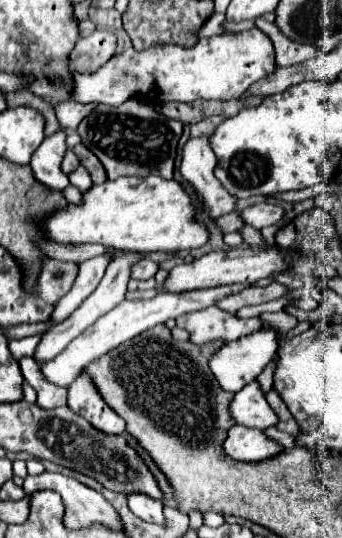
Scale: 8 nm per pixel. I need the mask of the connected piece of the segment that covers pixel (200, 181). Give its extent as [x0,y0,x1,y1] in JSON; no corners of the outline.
[179,138,235,218]

